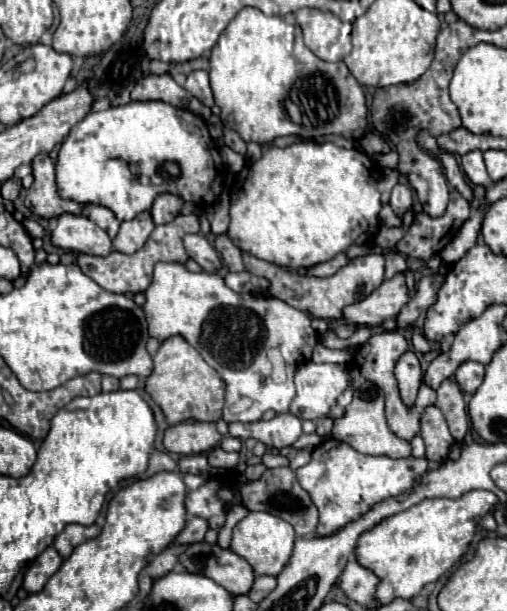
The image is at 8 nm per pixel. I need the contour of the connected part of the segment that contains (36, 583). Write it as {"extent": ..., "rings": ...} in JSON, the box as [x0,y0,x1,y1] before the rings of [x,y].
{"extent":[24,547,62,593],"rings":[[[48,547],[38,559],[34,559],[34,563],[28,567],[26,575],[24,575],[24,589],[28,593],[38,593],[42,591],[42,587],[46,585],[46,581],[50,579],[50,575],[54,575],[54,571],[58,571],[58,567],[62,565],[62,557],[54,547]]]}

